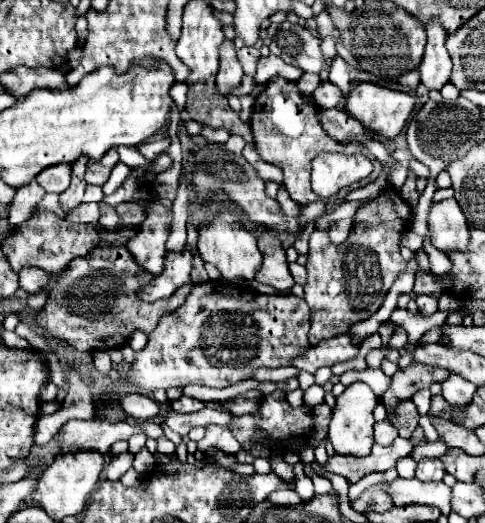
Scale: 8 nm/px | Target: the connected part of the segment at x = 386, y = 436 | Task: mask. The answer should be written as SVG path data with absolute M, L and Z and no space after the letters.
M387 420L378 421L374 425L374 440L382 446L389 446L398 437L397 429Z

